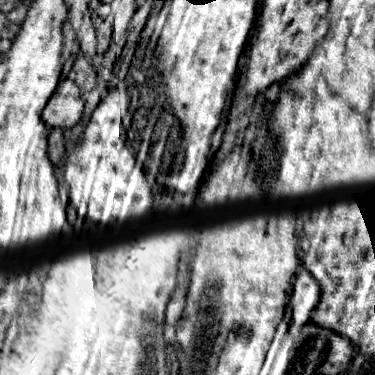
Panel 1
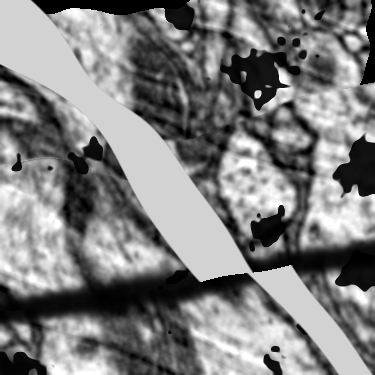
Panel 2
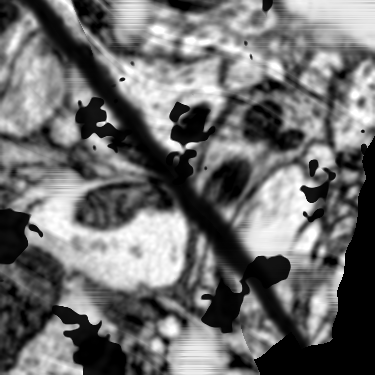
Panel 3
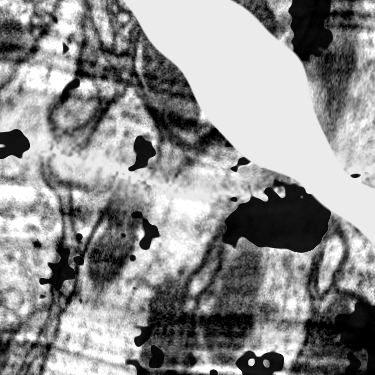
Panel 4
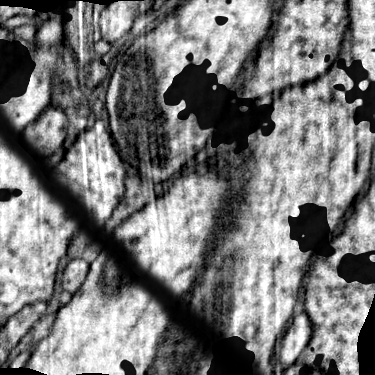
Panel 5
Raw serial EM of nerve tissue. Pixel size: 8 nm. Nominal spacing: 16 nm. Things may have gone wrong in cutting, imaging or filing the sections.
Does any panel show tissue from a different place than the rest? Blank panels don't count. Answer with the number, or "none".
3

